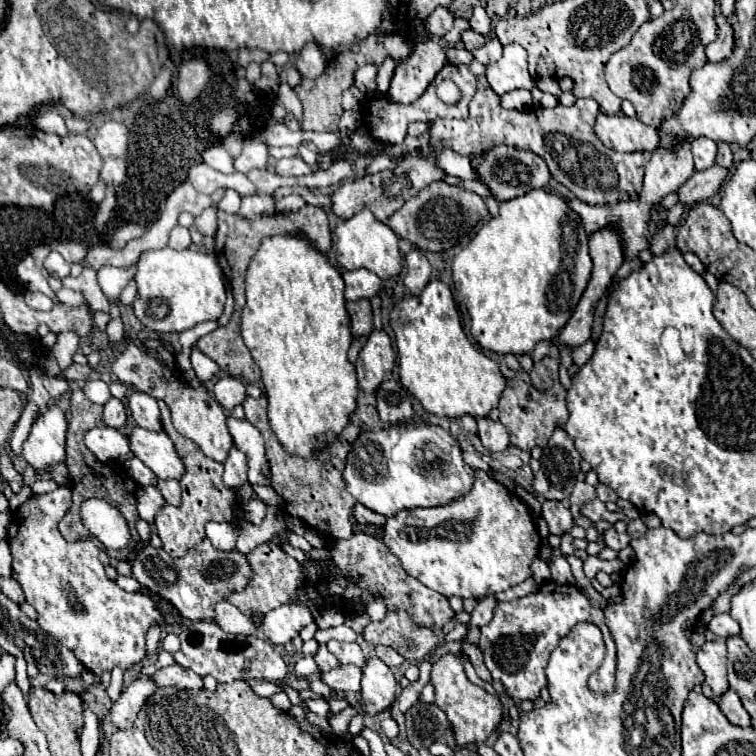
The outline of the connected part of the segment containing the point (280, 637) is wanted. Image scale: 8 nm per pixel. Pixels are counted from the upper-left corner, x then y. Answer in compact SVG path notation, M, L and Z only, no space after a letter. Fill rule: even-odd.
M312 602L281 605L263 617L263 633L271 643L285 645L297 637L305 625L315 621L314 611Z

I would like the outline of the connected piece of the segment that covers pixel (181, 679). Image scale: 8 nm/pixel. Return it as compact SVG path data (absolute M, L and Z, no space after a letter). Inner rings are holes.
M173 663L169 667L161 667L151 675L153 683L157 687L165 687L165 685L173 685L177 689L191 689L191 691L199 691L203 689L203 679L191 671L191 669L183 669L181 665Z

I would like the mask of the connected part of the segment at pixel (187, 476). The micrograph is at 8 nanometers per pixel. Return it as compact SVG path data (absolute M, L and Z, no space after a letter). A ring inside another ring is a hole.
M159 401L159 409L161 409L161 423L163 423L163 431L171 437L183 465L185 465L185 473L179 479L181 485L181 505L169 505L165 503L161 507L161 511L155 517L155 529L157 535L161 537L163 549L171 555L171 557L183 557L183 553L187 553L191 547L195 547L201 539L205 539L205 523L209 521L217 521L217 523L237 523L237 499L235 499L235 489L225 487L223 485L223 463L217 463L209 457L203 455L203 451L189 439L181 437L175 427L171 425L171 415L169 415L169 407Z

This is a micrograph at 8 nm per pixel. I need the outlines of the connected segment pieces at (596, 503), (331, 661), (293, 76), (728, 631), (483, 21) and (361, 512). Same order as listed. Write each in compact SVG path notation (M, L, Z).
M593 499L593 501L583 503L583 505L581 505L581 515L589 517L593 523L599 523L599 521L611 521L611 523L615 523L615 521L619 521L619 519L627 519L627 517L621 515L621 513L611 513L611 511L607 511L605 503L599 501L599 499Z
M325 643L319 645L319 649L317 649L317 653L315 653L315 661L317 661L319 671L323 671L323 673L325 673L327 669L339 667L339 659L337 659L333 653L329 653L329 649L327 649Z
M285 67L279 73L279 83L287 83L287 85L295 87L295 85L299 85L299 81L301 81L301 75L299 75L299 71L295 67Z
M721 613L721 615L715 615L709 623L709 629L717 635L717 637L731 637L731 635L739 635L739 623L727 615L727 613Z
M475 9L473 11L473 17L471 17L471 29L475 31L475 33L481 33L481 35L487 35L489 31L491 31L491 19L487 17L487 13L485 13L485 9Z
M355 503L353 507L353 517L359 521L359 523L373 523L373 525L383 525L385 523L385 517L363 507L361 503Z

